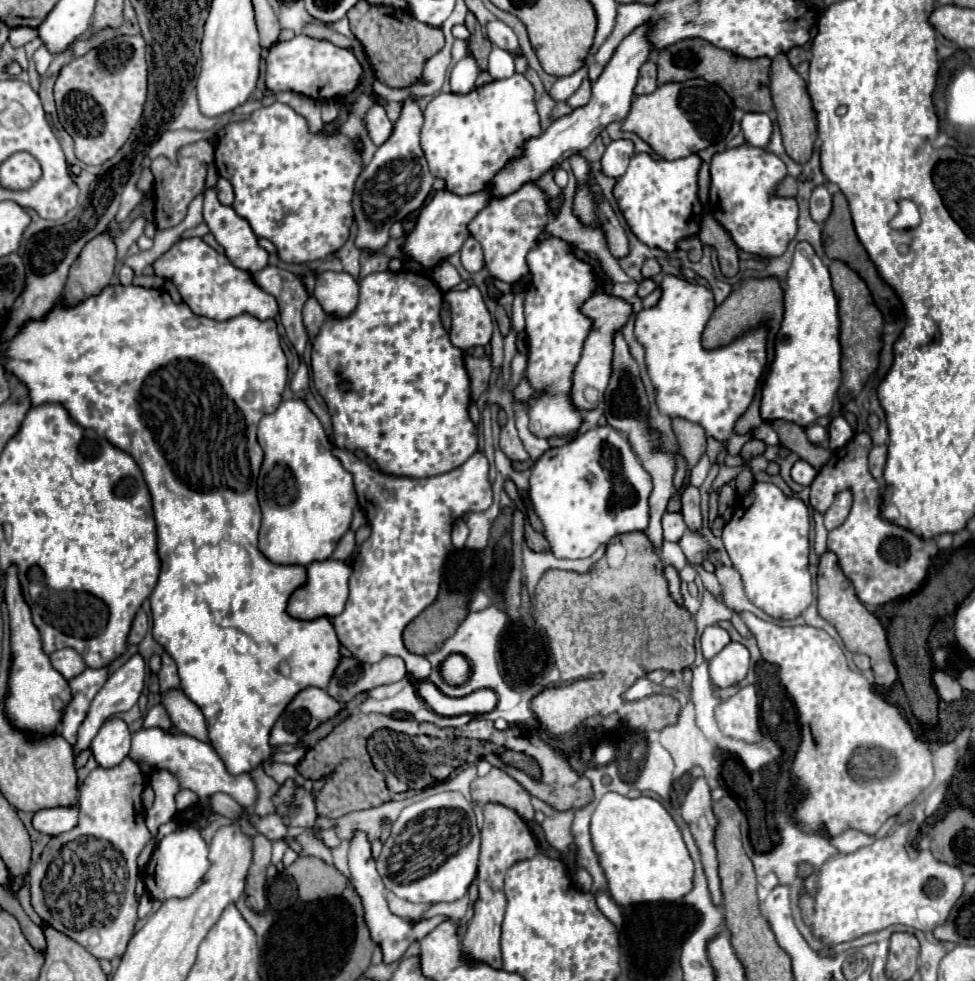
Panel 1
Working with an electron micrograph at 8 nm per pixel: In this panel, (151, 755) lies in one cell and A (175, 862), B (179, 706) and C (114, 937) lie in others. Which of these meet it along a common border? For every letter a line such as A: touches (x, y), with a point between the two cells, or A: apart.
A: apart
B: touches (195, 737)
C: touches (134, 759)

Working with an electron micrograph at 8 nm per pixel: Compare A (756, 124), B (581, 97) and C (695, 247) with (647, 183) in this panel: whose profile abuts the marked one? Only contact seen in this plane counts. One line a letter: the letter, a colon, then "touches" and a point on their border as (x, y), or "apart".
A: apart
B: apart
C: touches (689, 236)

